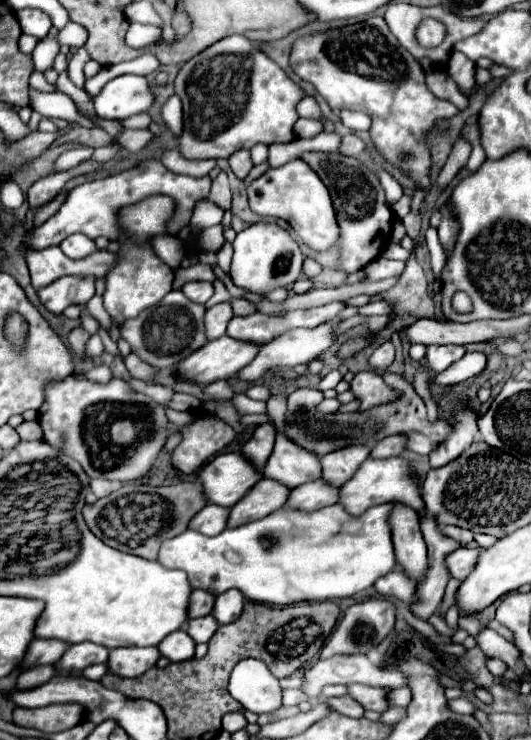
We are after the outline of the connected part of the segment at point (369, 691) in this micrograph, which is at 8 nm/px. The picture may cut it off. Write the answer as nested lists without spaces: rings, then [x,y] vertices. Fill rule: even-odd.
[[[364,684],[348,686],[348,696],[354,698],[356,702],[360,702],[364,706],[364,710],[374,710],[374,712],[388,710],[386,694],[388,694],[388,690],[384,690],[384,688],[372,688],[372,686],[364,686]]]

